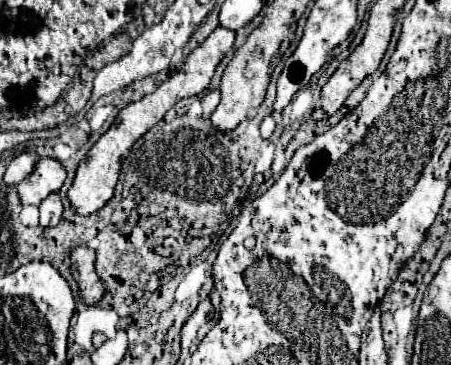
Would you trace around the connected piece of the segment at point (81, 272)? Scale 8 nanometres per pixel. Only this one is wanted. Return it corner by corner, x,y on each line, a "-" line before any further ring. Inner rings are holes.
78,246
70,260
72,260
72,276
78,282
80,298
84,304
96,304
104,294
104,284
94,270
94,250
88,246

